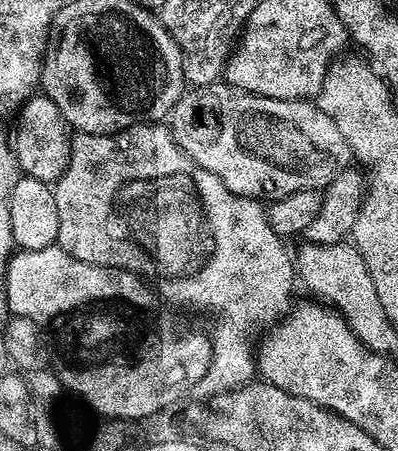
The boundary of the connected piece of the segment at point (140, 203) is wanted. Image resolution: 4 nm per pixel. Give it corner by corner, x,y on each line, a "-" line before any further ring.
132,123
129,129
124,129
119,133
119,131
113,131
110,133
76,133
75,136
71,138
72,150
70,151
70,159
68,160
68,166
66,171
54,182
54,192
56,195
56,203
58,205
58,239
56,244
60,246
61,249
65,249
70,255
74,255
74,259
82,259
82,263
94,263
95,265
107,265
113,269
131,269
142,277
146,278
154,286
155,292
159,294
163,300
171,303
173,306
176,305
193,305
196,309
205,309
208,313
217,313
218,316
224,320
224,325
220,325
216,329
216,333
211,334
212,338
212,362
208,368
209,374
214,378
217,377
221,381
221,386
224,387
239,387
255,378
258,373
258,366
256,364
256,359
254,356
254,345
252,349
252,332
259,327
263,321
268,321
284,304
287,303
288,299
292,295
292,273
294,277
294,257
291,253
288,254
288,249
286,246
285,238
280,237
274,231
274,227
270,227
268,222
268,214
266,212
265,206
261,204
257,198
254,197
243,197
238,195
234,191
230,191
230,187
226,187
226,183
222,183
222,179
218,179
218,175
210,175
210,171
206,171
202,167
198,167
191,161
189,157
183,153
179,147
176,145
175,139
172,137
169,126
164,123

